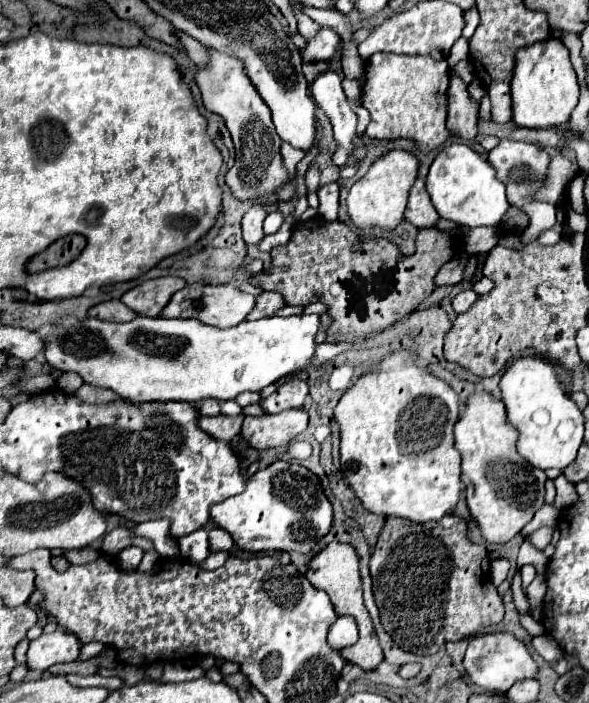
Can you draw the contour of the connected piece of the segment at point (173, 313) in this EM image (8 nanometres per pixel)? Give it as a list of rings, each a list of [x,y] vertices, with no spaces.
[[[193,283],[193,285],[185,285],[185,289],[177,291],[169,305],[165,305],[165,309],[159,313],[159,317],[177,317],[177,319],[199,319],[201,323],[225,329],[225,327],[233,327],[237,323],[241,323],[245,319],[245,315],[253,309],[255,297],[241,293],[235,287],[229,285],[219,285],[219,287],[211,287],[211,285],[203,285],[203,283]]]

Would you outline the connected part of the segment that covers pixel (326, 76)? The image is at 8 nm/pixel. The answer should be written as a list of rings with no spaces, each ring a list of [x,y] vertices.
[[[325,71],[317,76],[313,83],[313,97],[317,105],[325,111],[325,115],[331,119],[337,151],[333,153],[331,161],[337,167],[343,167],[353,151],[353,137],[357,127],[357,117],[351,111],[351,105],[345,101],[345,93],[341,87],[340,77],[331,71]]]

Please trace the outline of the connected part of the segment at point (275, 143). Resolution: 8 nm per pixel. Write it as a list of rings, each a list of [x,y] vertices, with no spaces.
[[[211,49],[209,57],[211,57],[209,67],[197,71],[197,83],[203,93],[203,105],[225,119],[237,151],[235,163],[225,175],[225,183],[229,185],[233,197],[241,201],[251,201],[271,195],[289,181],[285,167],[281,167],[281,139],[271,121],[271,111],[251,85],[249,77],[243,71],[241,61]]]

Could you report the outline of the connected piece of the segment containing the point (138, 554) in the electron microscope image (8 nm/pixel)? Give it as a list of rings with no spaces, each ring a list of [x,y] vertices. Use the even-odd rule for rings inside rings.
[[[129,547],[129,549],[121,551],[121,553],[119,553],[119,565],[121,565],[121,569],[123,569],[123,571],[133,571],[133,569],[137,569],[137,565],[139,565],[139,561],[141,561],[143,555],[145,555],[145,553],[143,553],[139,547]]]

